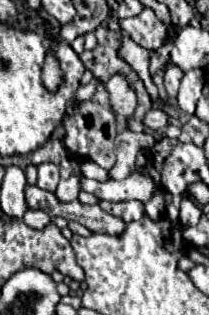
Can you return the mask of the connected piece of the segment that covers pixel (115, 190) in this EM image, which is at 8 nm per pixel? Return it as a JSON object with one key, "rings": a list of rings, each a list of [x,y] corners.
{"rings":[[[132,172],[124,180],[108,180],[108,182],[96,182],[86,176],[80,178],[82,190],[94,194],[100,200],[112,200],[112,202],[124,202],[124,200],[140,200],[146,204],[156,192],[164,192],[162,184],[156,184],[150,174]]]}

